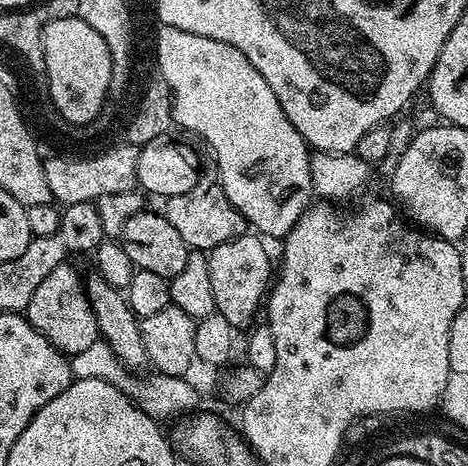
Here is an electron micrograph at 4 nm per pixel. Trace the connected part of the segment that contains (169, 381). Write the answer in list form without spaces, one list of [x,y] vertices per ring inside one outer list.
[[[99,338],[88,349],[83,349],[81,353],[69,356],[70,373],[74,379],[99,379],[108,381],[108,385],[116,385],[120,393],[124,393],[137,405],[148,417],[159,421],[173,420],[187,413],[193,412],[199,406],[198,395],[194,392],[194,387],[189,383],[189,378],[176,375],[160,375],[149,373],[135,373],[122,364],[112,353],[112,349],[106,342]]]

